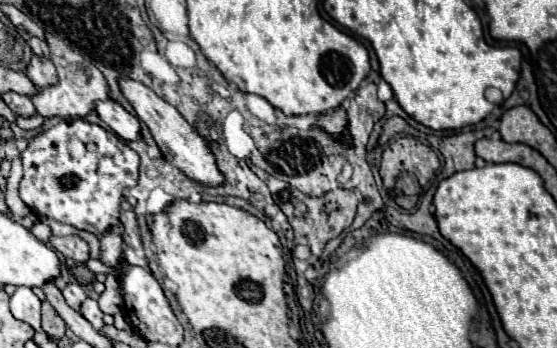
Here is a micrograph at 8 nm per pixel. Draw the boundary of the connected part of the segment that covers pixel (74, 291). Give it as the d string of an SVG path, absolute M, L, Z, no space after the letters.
M78 282L66 284L64 290L62 290L62 294L64 294L64 298L66 298L66 304L72 306L74 310L78 310L80 302L84 302L84 298L86 298L86 294L84 294L84 290L82 290L82 286L80 286Z

